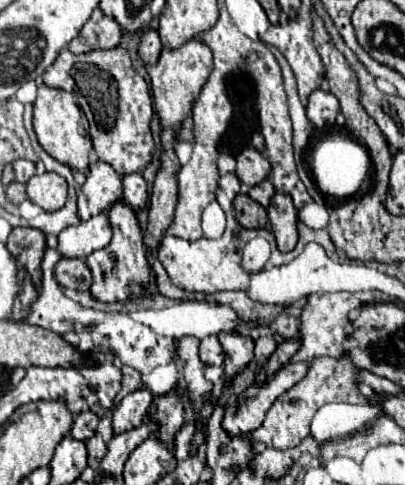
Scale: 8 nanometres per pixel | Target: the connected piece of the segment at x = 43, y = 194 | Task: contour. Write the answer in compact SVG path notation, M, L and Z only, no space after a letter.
M54 172L34 174L26 184L28 198L34 204L38 204L42 210L50 210L50 212L60 210L64 206L66 190L68 190L66 180Z

